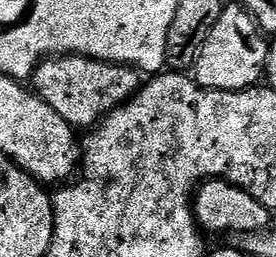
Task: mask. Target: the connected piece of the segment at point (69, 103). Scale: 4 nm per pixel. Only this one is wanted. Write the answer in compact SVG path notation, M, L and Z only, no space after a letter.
M59 55L43 60L34 70L32 89L43 97L75 130L86 131L97 126L107 113L130 100L140 88L139 70L128 65L112 65L109 61L93 61L90 57Z

